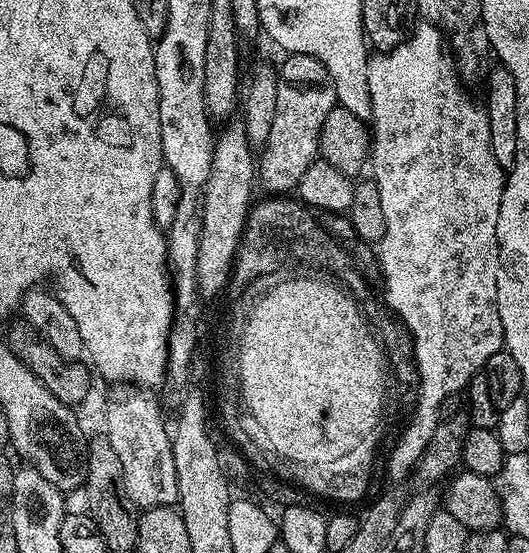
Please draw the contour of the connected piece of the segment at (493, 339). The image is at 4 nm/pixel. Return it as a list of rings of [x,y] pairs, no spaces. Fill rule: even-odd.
[[[420,23],[420,26],[416,30],[411,30],[410,36],[403,41],[398,47],[387,51],[376,51],[369,56],[367,64],[363,66],[366,71],[367,82],[370,85],[370,103],[373,104],[373,113],[370,120],[370,169],[372,165],[371,176],[374,178],[375,183],[378,187],[379,198],[382,201],[382,212],[386,217],[386,229],[385,234],[382,235],[378,242],[378,273],[382,278],[384,277],[384,295],[382,294],[383,300],[389,310],[402,322],[405,329],[407,329],[409,336],[412,339],[413,355],[415,357],[415,365],[417,369],[417,375],[419,377],[419,386],[417,391],[417,405],[414,415],[412,416],[412,422],[406,426],[404,431],[400,434],[400,437],[396,439],[395,444],[392,445],[390,452],[386,457],[388,462],[388,477],[392,481],[404,481],[407,482],[412,476],[412,472],[416,470],[416,464],[418,459],[422,459],[422,451],[426,451],[426,443],[430,443],[430,435],[434,435],[434,427],[436,422],[440,420],[439,417],[439,404],[442,403],[442,399],[446,395],[454,395],[455,393],[463,394],[467,390],[468,385],[472,381],[472,376],[478,372],[481,372],[486,363],[486,359],[490,359],[490,355],[501,352],[504,349],[504,332],[502,331],[502,319],[498,319],[498,267],[500,266],[500,252],[498,251],[498,235],[496,234],[496,228],[498,227],[498,207],[502,207],[502,195],[504,194],[504,182],[506,180],[506,170],[500,166],[498,159],[494,159],[494,151],[490,151],[490,123],[488,122],[488,115],[483,104],[476,105],[476,101],[471,97],[470,94],[464,90],[464,85],[460,82],[461,74],[456,68],[455,61],[452,60],[451,52],[445,42],[442,34],[439,33],[436,28],[427,23]]]

